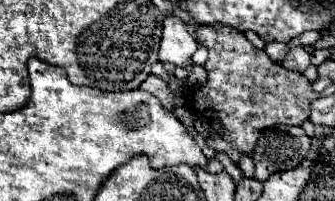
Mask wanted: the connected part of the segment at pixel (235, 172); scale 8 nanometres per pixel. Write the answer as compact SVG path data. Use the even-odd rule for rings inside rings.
M217 152L216 158L221 162L224 170L233 178L235 185L238 185L242 177L242 172L240 168L234 165L231 159L226 154L223 154L222 152Z

